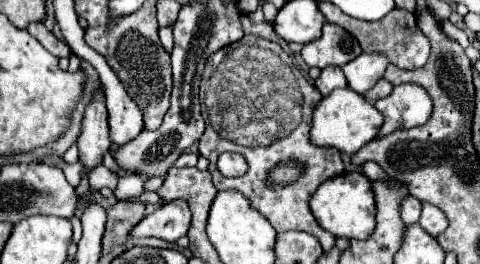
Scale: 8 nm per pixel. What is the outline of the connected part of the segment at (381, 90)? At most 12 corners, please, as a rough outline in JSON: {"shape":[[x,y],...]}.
{"shape":[[379,80],[371,92],[365,92],[369,102],[385,98],[393,86]]}

